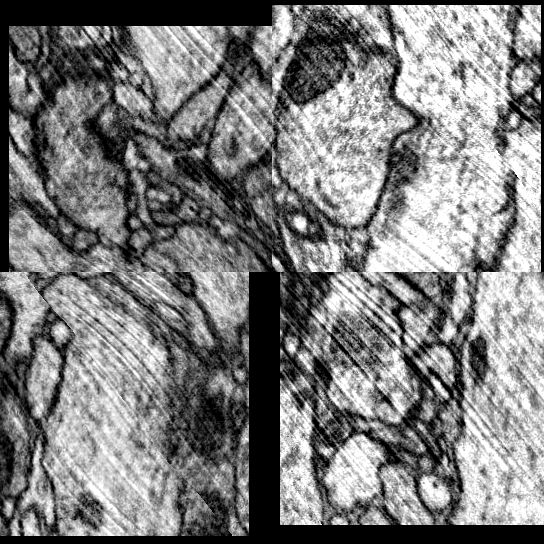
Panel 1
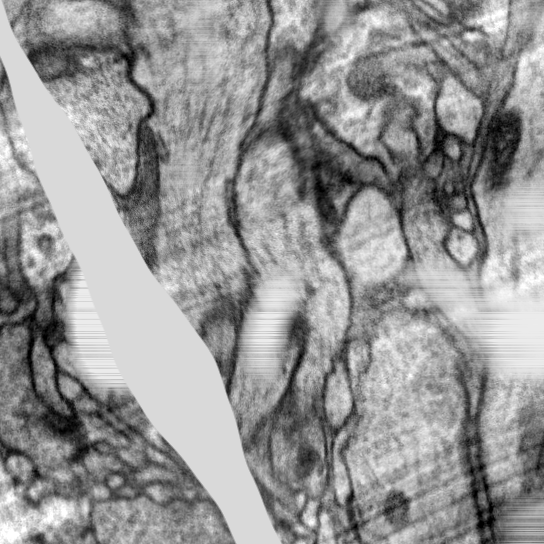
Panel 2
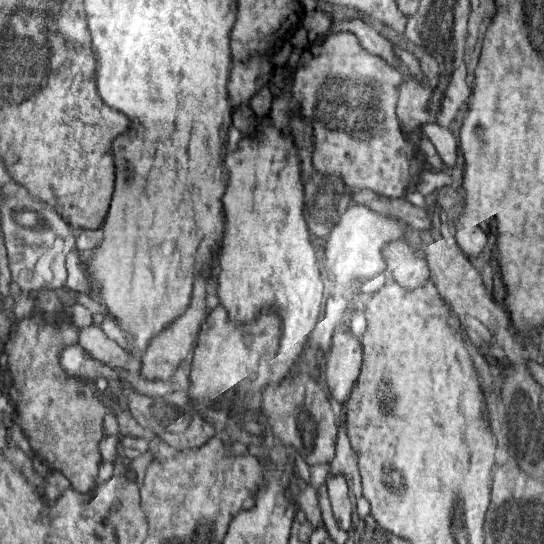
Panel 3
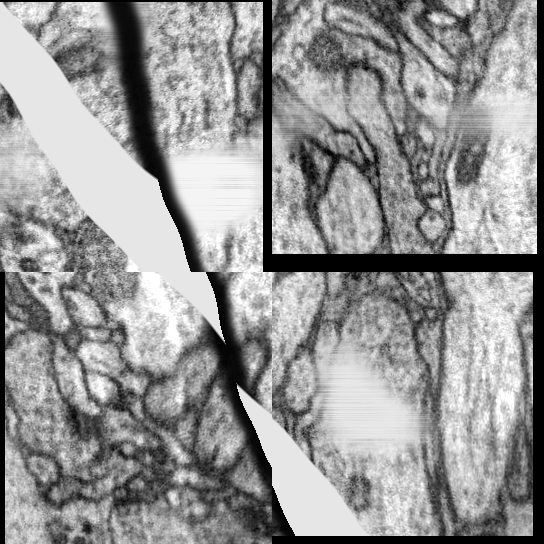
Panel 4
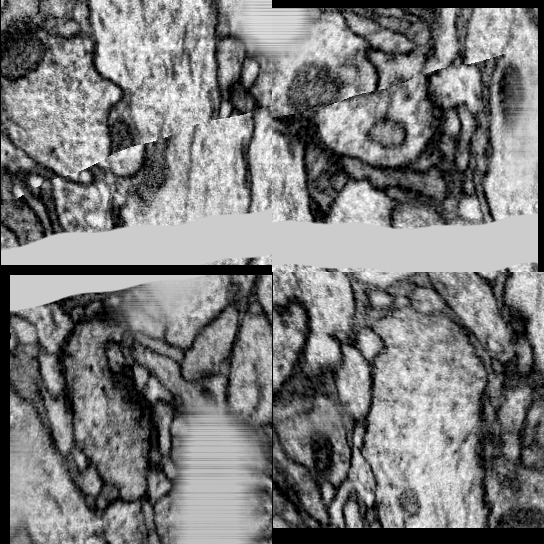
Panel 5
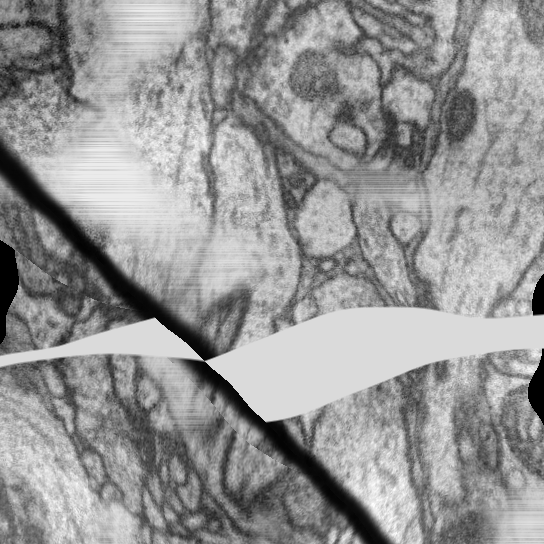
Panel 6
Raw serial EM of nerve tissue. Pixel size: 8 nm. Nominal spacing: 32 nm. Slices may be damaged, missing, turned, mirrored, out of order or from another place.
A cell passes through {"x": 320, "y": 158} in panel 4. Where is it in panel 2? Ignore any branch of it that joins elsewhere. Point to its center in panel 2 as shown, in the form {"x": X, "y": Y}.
{"x": 339, "y": 191}

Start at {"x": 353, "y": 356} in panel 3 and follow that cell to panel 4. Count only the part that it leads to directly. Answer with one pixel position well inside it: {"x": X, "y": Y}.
{"x": 301, "y": 385}

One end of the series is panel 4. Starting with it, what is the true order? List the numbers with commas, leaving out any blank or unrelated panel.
4, 2, 6, 5, 1, 3

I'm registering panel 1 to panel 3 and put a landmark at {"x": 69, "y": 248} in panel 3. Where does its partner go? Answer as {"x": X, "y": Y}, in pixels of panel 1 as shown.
{"x": 344, "y": 253}

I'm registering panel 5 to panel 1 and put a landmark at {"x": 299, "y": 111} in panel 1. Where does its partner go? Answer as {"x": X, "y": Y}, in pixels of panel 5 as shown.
{"x": 13, "y": 87}

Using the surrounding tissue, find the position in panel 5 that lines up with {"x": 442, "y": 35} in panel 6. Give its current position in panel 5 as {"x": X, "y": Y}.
{"x": 442, "y": 29}

